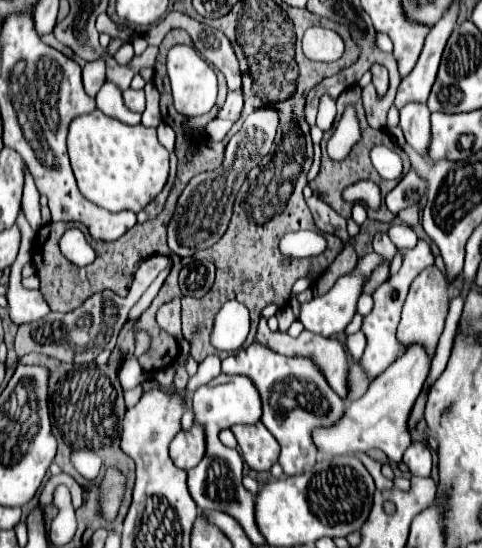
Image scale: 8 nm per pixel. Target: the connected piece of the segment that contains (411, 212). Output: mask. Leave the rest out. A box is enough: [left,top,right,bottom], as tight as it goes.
[397,205,419,225]

